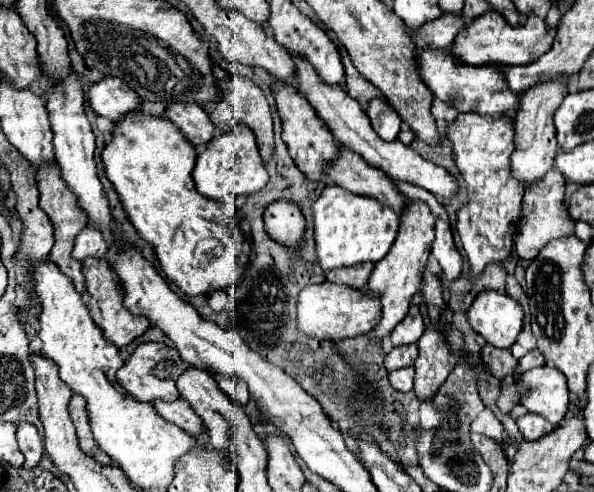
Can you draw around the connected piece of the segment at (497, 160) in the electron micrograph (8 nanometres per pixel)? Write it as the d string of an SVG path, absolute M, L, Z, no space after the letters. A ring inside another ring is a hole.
M458 114L458 118L448 126L446 134L454 146L456 166L460 168L468 186L468 204L458 212L458 234L466 250L472 276L478 278L490 262L506 260L512 250L514 226L520 218L524 186L512 178L510 170L514 126L512 122L504 122L504 118Z

